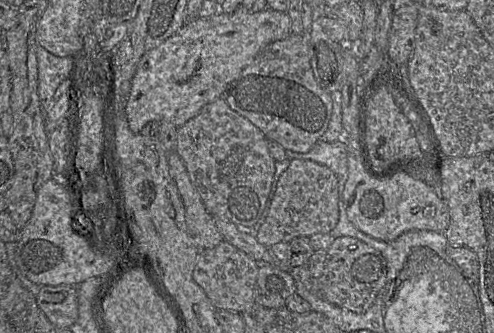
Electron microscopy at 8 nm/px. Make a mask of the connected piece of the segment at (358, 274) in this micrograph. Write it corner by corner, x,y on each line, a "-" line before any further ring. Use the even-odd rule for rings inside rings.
338,237
329,248
314,251
308,261
312,277
322,289
322,299
355,313
366,312
387,281
387,260
375,248
353,237

